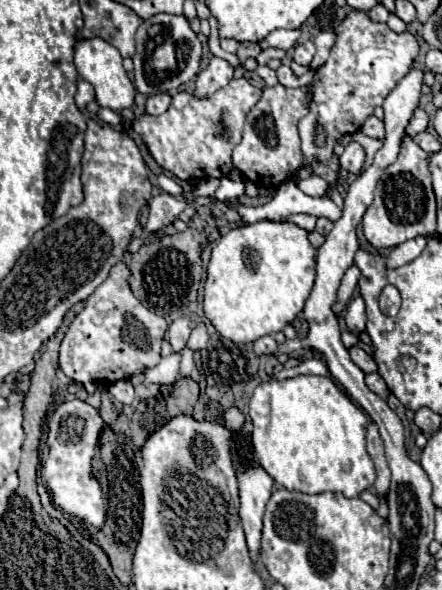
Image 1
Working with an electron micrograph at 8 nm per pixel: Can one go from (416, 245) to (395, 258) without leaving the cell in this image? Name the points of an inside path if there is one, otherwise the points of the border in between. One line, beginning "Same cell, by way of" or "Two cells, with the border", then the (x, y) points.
Same cell, by way of (405, 255)

